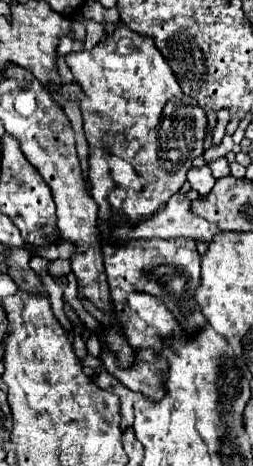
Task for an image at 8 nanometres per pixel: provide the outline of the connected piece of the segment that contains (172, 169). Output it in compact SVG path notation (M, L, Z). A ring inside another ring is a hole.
M119 23L115 31L111 35L105 35L91 51L69 53L65 57L65 63L87 95L81 111L83 129L89 144L89 179L93 185L93 199L101 211L99 229L107 239L107 219L111 211L109 203L105 203L105 195L107 189L113 187L113 179L109 179L109 171L101 155L105 151L121 155L135 167L141 177L147 179L147 189L137 193L135 201L125 201L123 205L123 213L127 215L127 219L137 223L139 217L149 217L151 213L155 213L185 183L185 173L189 171L191 161L205 151L203 141L207 117L193 99L185 97L169 63L155 47L155 41L131 31L125 23ZM100 114L107 115L107 123L100 120L97 116ZM101 135L102 142L98 140ZM123 144L126 146L125 151Z

